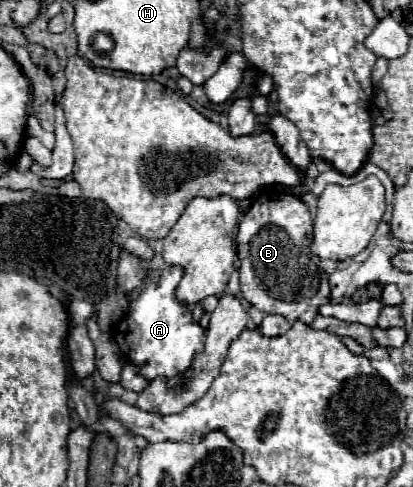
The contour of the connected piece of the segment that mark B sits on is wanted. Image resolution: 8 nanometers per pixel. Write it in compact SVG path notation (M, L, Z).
M274 193L268 201L260 199L252 203L250 211L240 221L236 235L236 251L240 259L240 293L252 307L264 313L278 313L290 323L314 321L314 317L318 315L318 307L328 301L330 285L328 275L320 267L320 257L310 251L308 235L312 235L312 215L300 197L294 197L290 193Z

